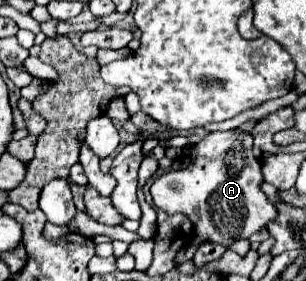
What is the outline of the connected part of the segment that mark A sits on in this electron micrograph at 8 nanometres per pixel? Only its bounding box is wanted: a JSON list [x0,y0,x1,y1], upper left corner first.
[150,132,276,264]

